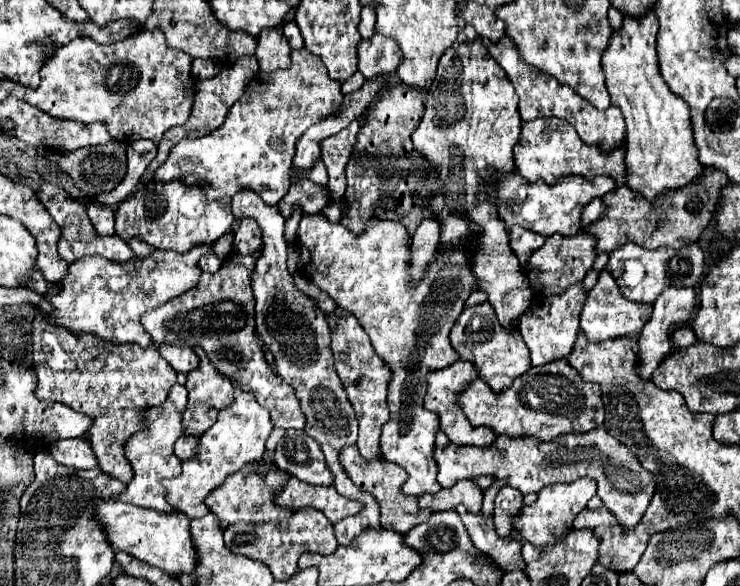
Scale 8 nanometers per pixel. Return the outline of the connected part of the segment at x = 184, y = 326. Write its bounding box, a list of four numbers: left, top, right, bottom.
[142,252,304,428]

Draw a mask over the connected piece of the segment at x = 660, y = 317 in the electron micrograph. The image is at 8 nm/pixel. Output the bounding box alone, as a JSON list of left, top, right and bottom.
[636,288,696,380]

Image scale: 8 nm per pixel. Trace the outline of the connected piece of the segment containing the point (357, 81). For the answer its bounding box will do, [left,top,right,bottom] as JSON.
[342,72,364,94]

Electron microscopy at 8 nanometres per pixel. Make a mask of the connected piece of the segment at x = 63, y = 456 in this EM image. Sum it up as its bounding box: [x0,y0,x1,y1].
[50,438,98,468]

